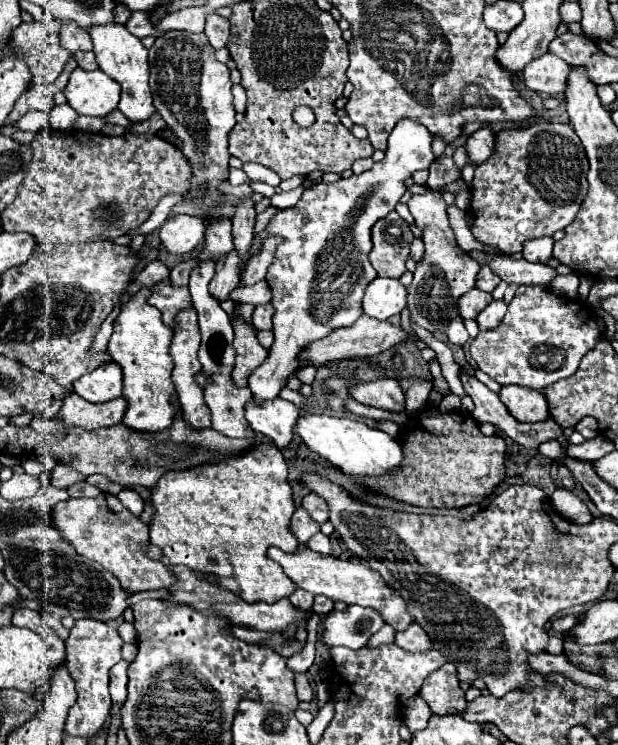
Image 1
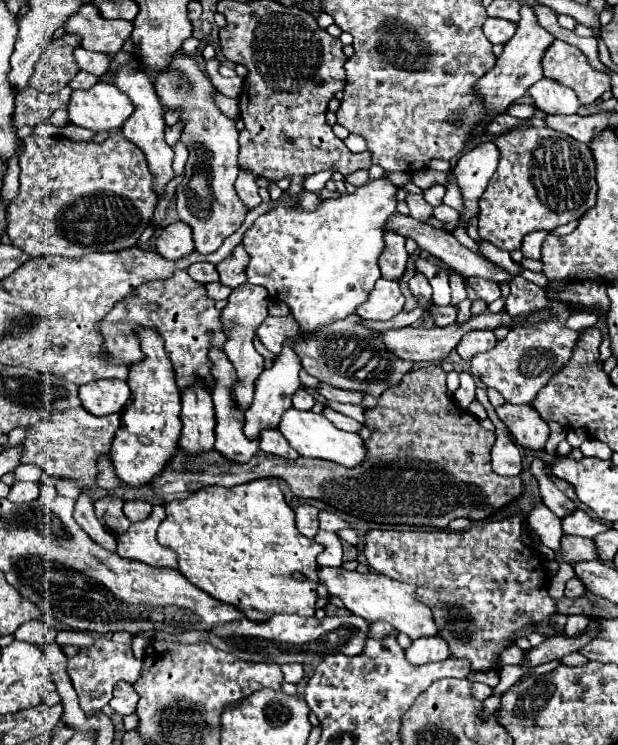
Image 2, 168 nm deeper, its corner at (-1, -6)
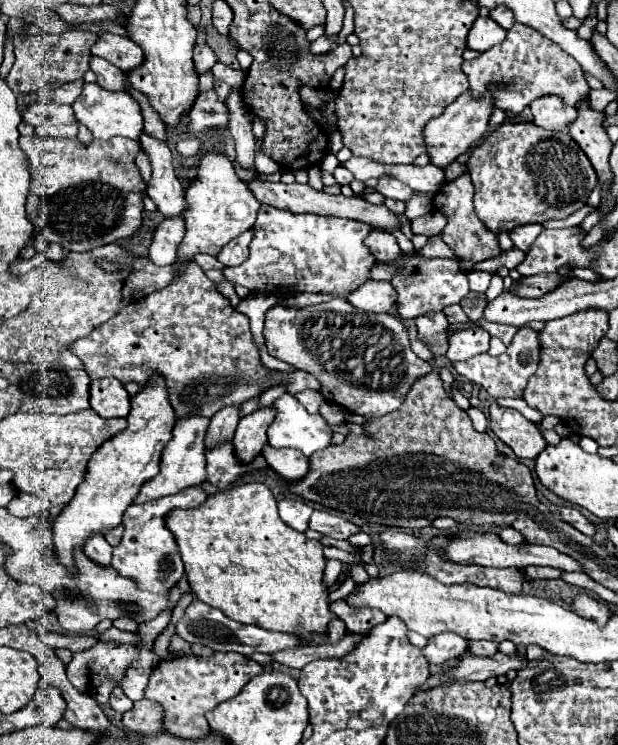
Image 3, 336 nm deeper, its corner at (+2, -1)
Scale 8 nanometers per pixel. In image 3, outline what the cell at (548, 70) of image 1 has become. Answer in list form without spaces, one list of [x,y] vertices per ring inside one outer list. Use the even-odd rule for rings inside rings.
[[[556,96],[536,98],[530,104],[530,110],[534,116],[534,124],[552,132],[562,132],[576,118],[576,110],[572,106],[564,106]]]

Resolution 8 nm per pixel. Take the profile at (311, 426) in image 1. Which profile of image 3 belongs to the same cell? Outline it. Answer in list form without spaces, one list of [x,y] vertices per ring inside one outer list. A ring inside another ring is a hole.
[[[282,394],[272,408],[276,410],[276,416],[268,426],[270,446],[298,448],[308,456],[330,446],[332,434],[324,418],[320,414],[308,414],[292,394]]]

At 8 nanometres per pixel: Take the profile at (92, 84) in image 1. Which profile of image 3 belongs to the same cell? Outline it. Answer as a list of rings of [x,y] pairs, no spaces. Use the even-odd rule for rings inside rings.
[[[85,83],[82,94],[72,104],[74,114],[80,124],[84,124],[94,138],[98,140],[110,140],[114,136],[124,136],[130,140],[140,140],[140,134],[144,132],[144,118],[140,114],[140,104],[130,94],[118,94],[108,92],[100,88],[97,83]]]

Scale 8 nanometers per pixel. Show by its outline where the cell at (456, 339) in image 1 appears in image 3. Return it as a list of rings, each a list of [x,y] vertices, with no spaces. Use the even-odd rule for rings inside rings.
[[[402,252],[398,260],[392,260],[392,262],[386,262],[386,264],[394,264],[394,262],[404,262],[396,274],[390,278],[390,284],[394,286],[398,298],[396,298],[396,310],[402,318],[418,318],[422,314],[434,311],[442,311],[446,306],[450,304],[458,304],[470,290],[468,290],[468,280],[466,280],[466,274],[462,272],[462,268],[458,266],[458,262],[454,258],[416,258],[416,252],[412,254],[406,254]]]

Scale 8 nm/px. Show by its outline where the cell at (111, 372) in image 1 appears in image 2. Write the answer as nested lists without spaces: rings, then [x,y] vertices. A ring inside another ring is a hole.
[[[121,379],[91,381],[79,387],[79,399],[83,407],[93,415],[111,415],[119,413],[131,397],[131,391]]]

